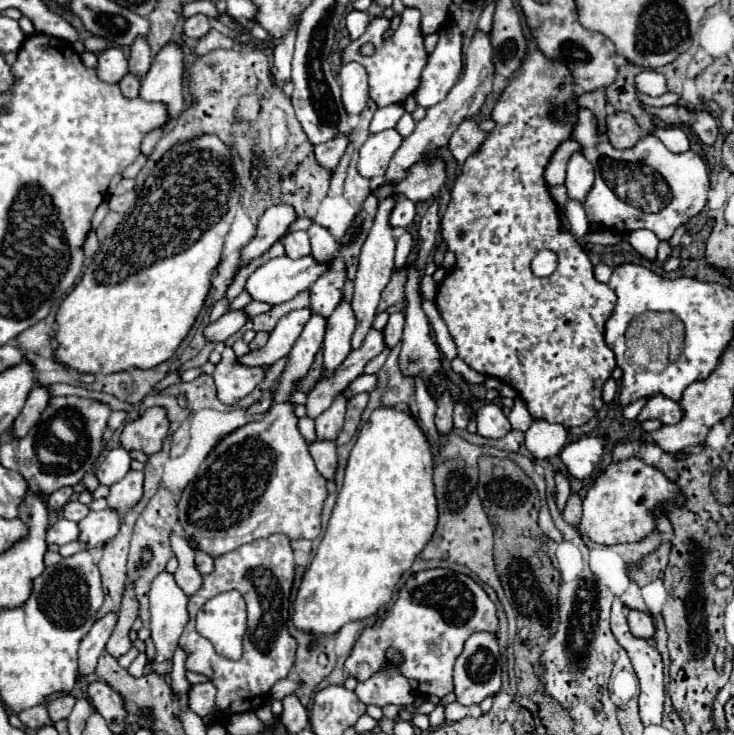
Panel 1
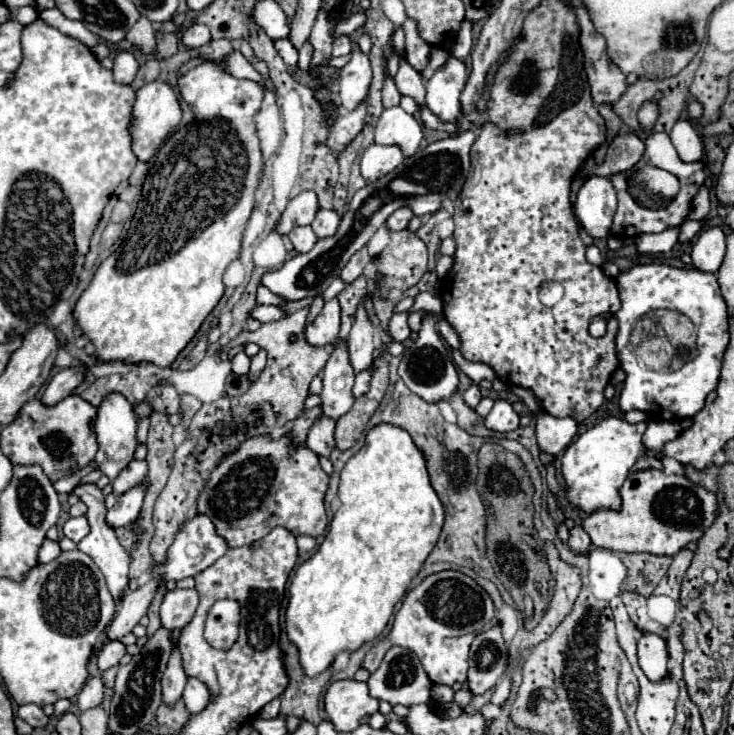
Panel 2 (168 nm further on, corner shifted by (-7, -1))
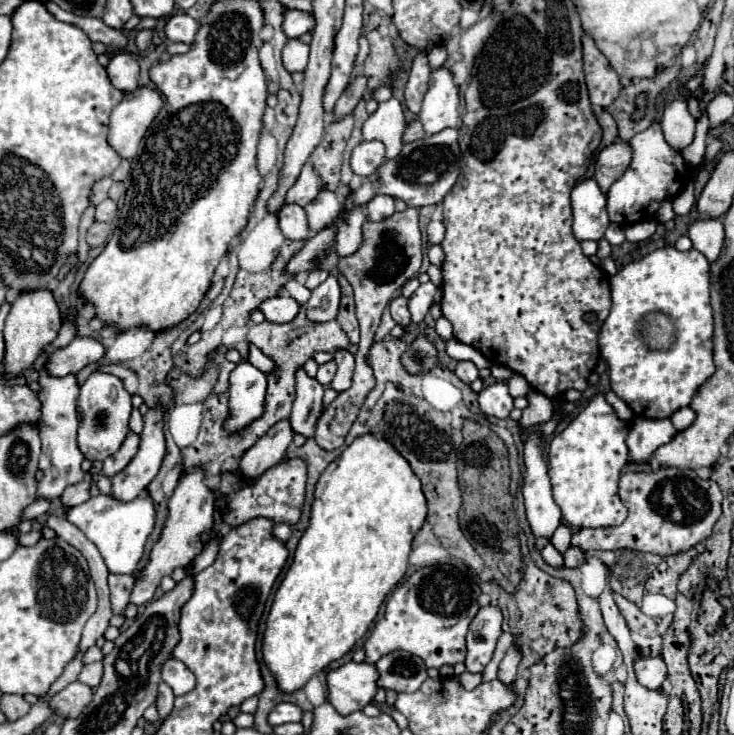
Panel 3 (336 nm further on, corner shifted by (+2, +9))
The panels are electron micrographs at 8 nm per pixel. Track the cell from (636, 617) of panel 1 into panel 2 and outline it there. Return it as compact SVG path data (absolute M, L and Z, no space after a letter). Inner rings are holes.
M642 634L638 642L638 662L650 682L660 682L668 676L666 642L656 634Z

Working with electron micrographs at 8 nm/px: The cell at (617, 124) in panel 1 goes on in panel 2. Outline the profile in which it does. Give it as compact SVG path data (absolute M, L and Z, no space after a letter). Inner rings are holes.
M622 132L608 146L604 164L600 164L598 170L592 170L592 174L610 178L614 174L628 172L630 168L634 168L638 164L642 154L644 154L644 142L632 132Z

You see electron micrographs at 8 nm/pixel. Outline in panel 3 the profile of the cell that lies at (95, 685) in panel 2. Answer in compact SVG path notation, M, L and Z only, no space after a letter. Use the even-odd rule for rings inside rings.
M93 662L93 664L85 664L83 666L83 670L81 670L77 680L87 684L87 686L91 686L91 688L95 688L95 686L99 686L101 676L103 676L103 664L101 662Z

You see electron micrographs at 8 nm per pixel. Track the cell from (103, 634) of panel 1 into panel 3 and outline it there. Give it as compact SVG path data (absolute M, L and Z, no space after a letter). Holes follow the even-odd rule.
M193 470L189 474L183 474L179 478L179 484L177 484L173 496L169 498L169 516L165 520L159 540L151 548L149 560L147 560L145 568L141 570L141 576L135 580L129 604L135 604L135 606L147 604L153 598L163 576L171 576L171 572L177 566L183 566L183 568L189 566L205 550L207 544L201 540L201 536L205 532L209 532L213 528L213 524L215 524L213 492L203 484L203 472Z

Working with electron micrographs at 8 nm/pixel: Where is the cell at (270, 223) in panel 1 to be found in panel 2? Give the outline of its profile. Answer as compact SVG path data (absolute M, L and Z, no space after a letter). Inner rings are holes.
M312 190L300 192L296 198L290 200L288 208L282 212L278 232L280 232L280 234L288 234L294 226L312 224L318 208L320 208L320 206L318 206L318 196L316 196L316 192L312 192Z

